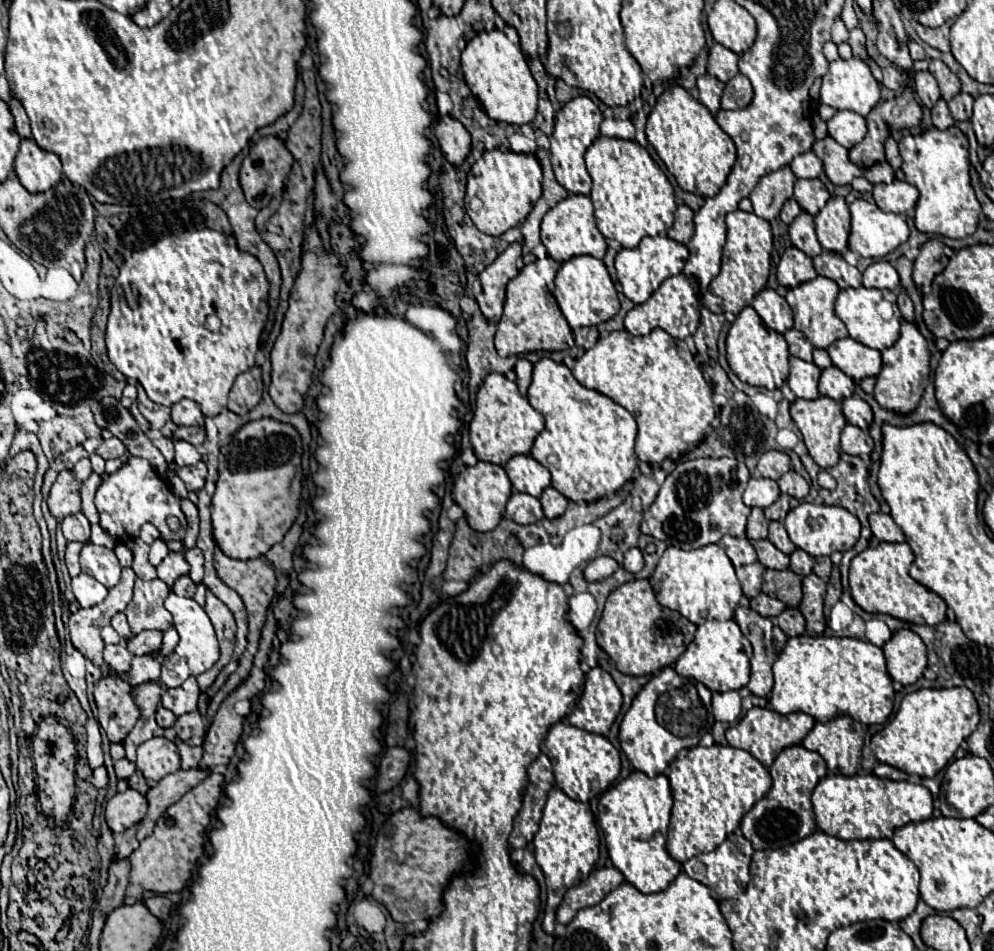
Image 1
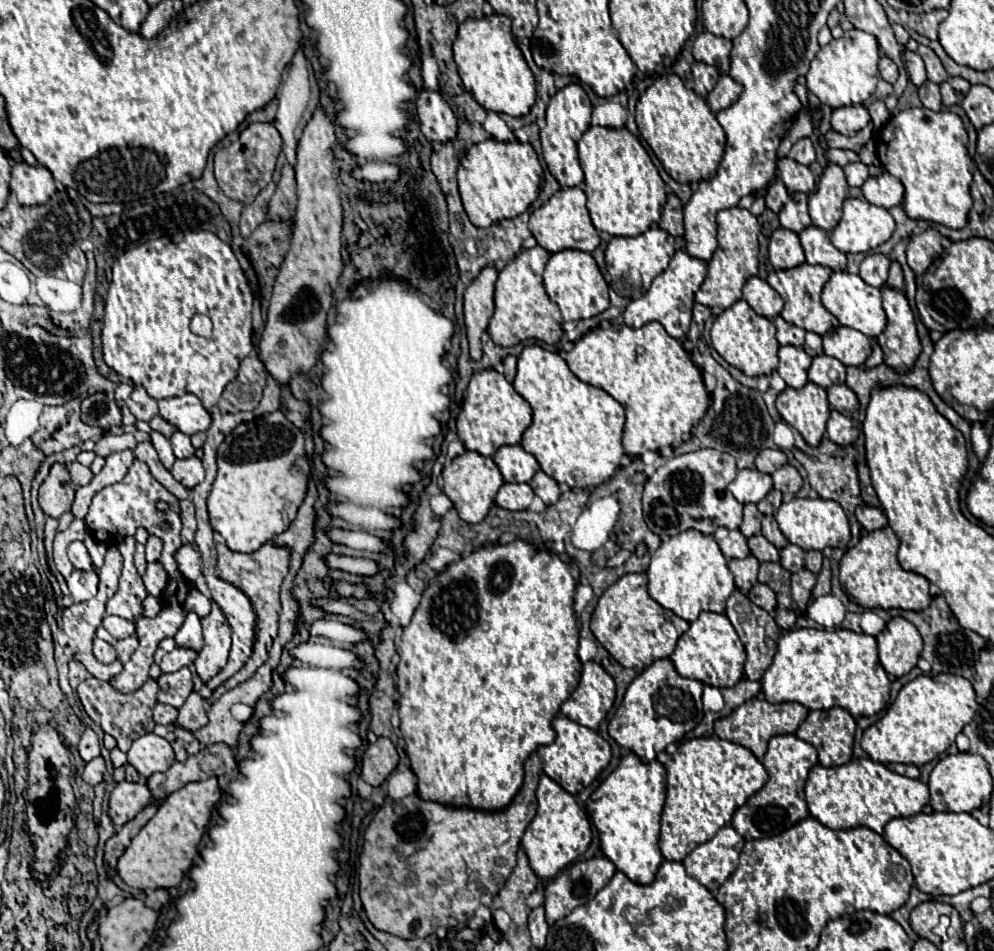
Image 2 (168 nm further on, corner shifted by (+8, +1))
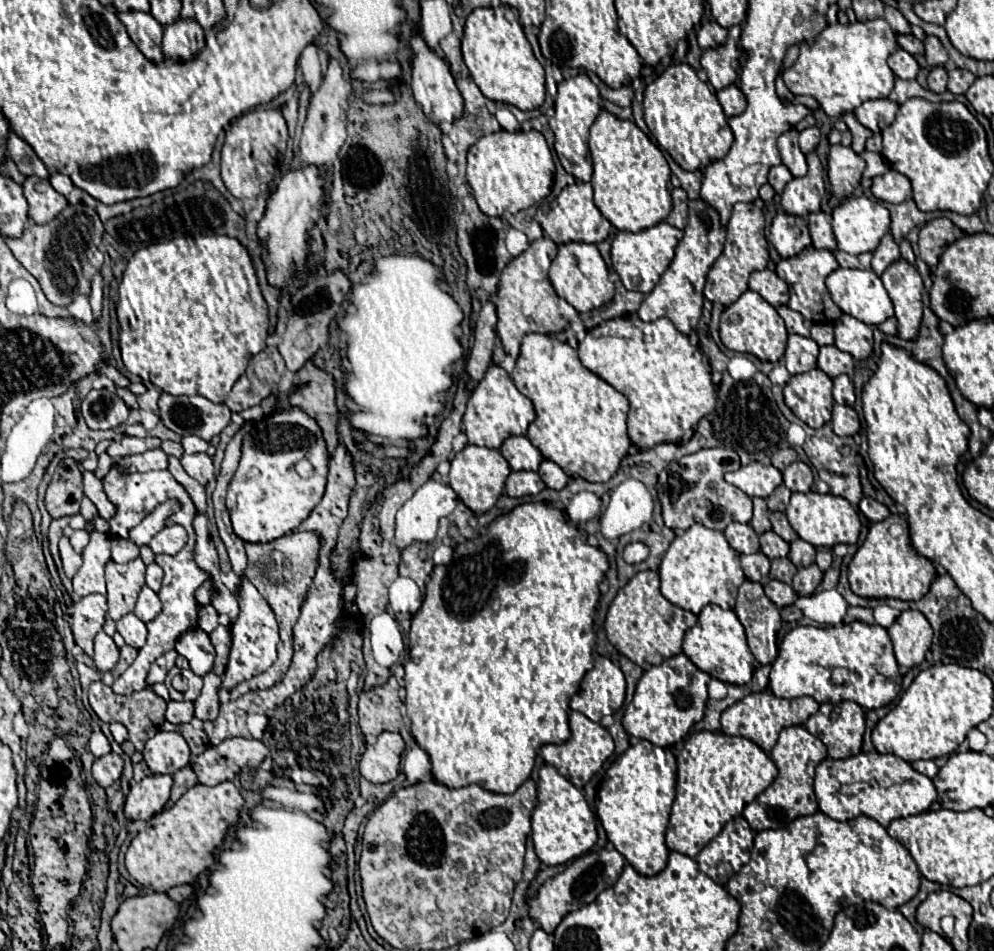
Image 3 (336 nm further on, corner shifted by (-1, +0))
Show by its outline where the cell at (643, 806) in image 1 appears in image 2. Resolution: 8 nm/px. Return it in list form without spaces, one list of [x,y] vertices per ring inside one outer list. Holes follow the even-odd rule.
[[[635,753],[625,755],[617,769],[601,781],[587,801],[587,813],[599,831],[601,851],[631,881],[649,885],[663,861],[659,851],[659,819],[665,803],[667,773],[659,761],[645,763]]]

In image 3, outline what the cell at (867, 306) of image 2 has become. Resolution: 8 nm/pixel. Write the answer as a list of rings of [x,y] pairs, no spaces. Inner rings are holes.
[[[838,268],[826,278],[826,286],[830,290],[830,296],[834,304],[844,312],[854,316],[856,320],[868,324],[868,326],[878,326],[886,322],[888,318],[894,316],[892,302],[888,298],[888,292],[882,286],[882,280],[872,272],[872,270],[856,270],[856,268]]]

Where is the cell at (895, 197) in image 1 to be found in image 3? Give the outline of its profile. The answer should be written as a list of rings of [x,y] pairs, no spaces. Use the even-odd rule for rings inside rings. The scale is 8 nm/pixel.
[[[888,170],[886,174],[874,178],[872,194],[882,202],[900,204],[912,196],[912,186],[906,176],[898,174],[896,170]]]

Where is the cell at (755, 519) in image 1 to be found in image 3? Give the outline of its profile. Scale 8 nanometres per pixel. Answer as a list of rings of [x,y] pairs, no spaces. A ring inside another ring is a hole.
[[[754,498],[754,516],[752,516],[752,528],[758,532],[758,534],[764,534],[768,532],[772,526],[770,526],[770,520],[768,520],[768,508],[766,508],[766,500],[764,498]]]

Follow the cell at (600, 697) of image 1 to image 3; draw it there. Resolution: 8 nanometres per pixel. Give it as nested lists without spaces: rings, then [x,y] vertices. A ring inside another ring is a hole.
[[[598,656],[594,668],[584,676],[580,690],[572,696],[570,708],[582,712],[592,722],[600,722],[602,716],[614,714],[626,694],[626,680],[618,666],[608,658]]]

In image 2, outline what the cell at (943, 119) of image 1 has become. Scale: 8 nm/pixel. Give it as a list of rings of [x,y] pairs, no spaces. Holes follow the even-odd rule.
[[[925,81],[919,87],[919,99],[923,103],[923,107],[939,111],[941,109],[941,95],[939,95],[939,85],[933,81]]]

